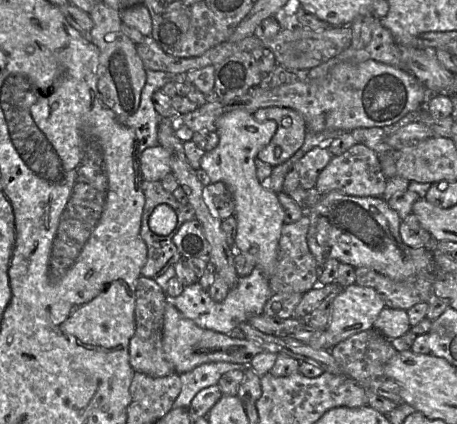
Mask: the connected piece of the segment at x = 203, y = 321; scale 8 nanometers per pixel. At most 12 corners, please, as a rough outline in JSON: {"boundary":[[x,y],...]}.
{"boundary":[[261,267],[221,302],[197,282],[166,295],[199,327],[228,334],[273,294]]}

